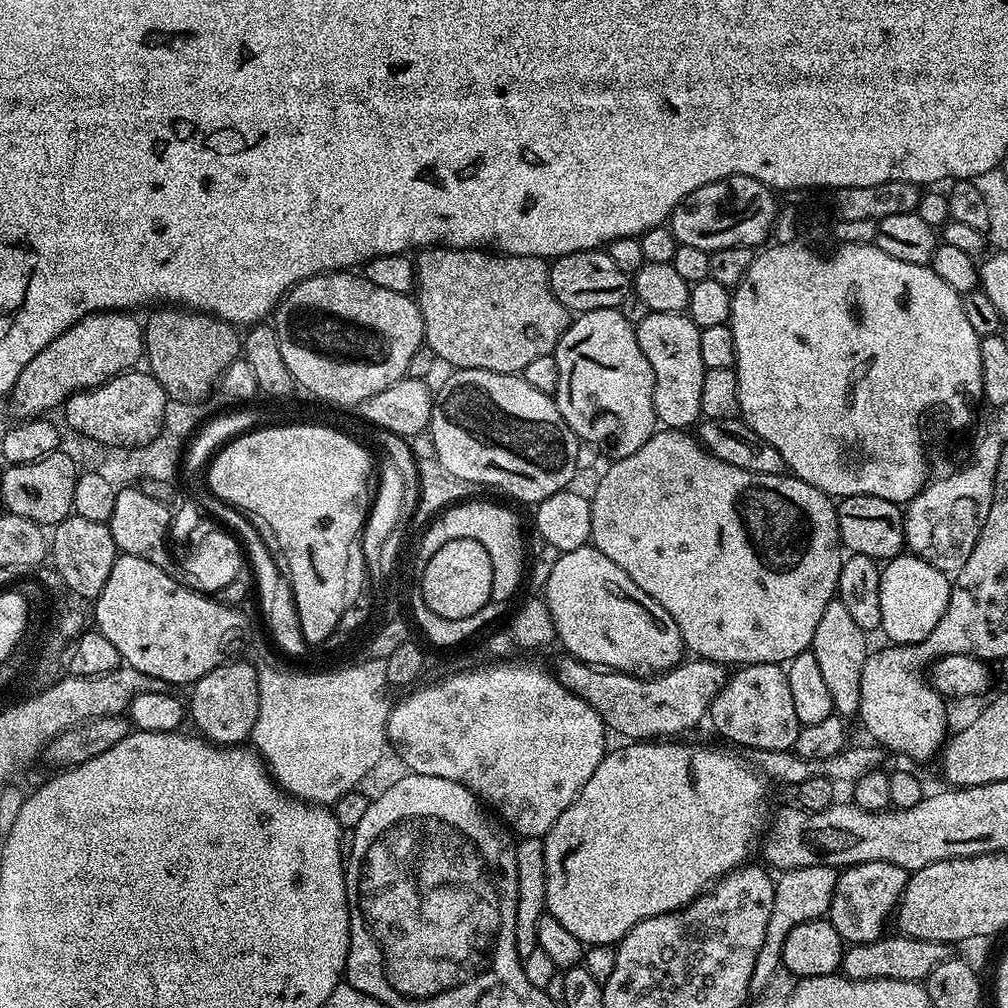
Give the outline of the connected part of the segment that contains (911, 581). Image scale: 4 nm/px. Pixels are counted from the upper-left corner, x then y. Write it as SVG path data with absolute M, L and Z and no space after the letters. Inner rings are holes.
M911 554L892 557L880 570L880 597L882 598L881 633L889 636L892 644L917 644L938 626L938 618L946 614L952 580L949 573L930 566L922 558Z

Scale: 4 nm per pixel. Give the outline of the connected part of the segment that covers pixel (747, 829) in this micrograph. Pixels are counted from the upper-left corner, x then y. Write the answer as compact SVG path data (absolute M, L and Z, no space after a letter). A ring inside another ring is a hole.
M628 742L623 746L625 748L616 748L609 751L602 758L602 762L598 762L598 770L594 770L594 774L590 774L590 782L586 782L586 786L582 786L582 790L576 796L576 801L567 808L558 818L558 822L554 822L554 826L548 831L547 836L543 837L544 853L546 854L546 912L558 922L562 922L562 926L566 926L566 930L570 930L570 934L574 934L574 938L578 938L586 946L593 944L610 944L617 945L620 939L630 931L638 922L642 922L651 916L658 914L666 914L673 912L679 908L684 908L690 901L695 900L701 892L705 891L709 886L716 883L720 877L731 872L733 868L739 868L745 863L744 860L748 856L748 851L752 848L752 843L756 840L756 835L765 831L766 825L770 820L770 812L768 816L768 788L765 777L761 775L755 767L743 764L736 756L731 756L728 752L723 752L720 748L703 748L700 744L676 744L680 742Z

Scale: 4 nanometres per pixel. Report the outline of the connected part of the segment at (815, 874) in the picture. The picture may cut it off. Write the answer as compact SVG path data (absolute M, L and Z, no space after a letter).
M802 867L787 869L779 876L780 880L778 878L775 881L774 905L766 926L766 937L762 940L762 949L758 950L758 959L751 975L749 991L754 994L764 993L770 980L781 969L781 950L785 945L786 934L802 922L821 919L827 915L838 872L830 867Z

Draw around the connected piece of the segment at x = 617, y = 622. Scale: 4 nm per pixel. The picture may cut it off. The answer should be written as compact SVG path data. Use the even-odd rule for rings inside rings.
M585 546L562 552L558 562L554 562L554 570L550 570L542 596L548 601L556 627L556 640L564 643L563 651L586 664L647 678L675 668L685 655L686 649L678 634L678 626L674 626L674 618L670 618L670 614L666 614L666 610L662 610L662 606L658 606L646 590L638 590L638 586L626 578L626 573L618 570L618 566L614 566L614 562L610 562L610 558L606 558L606 554L597 548Z

